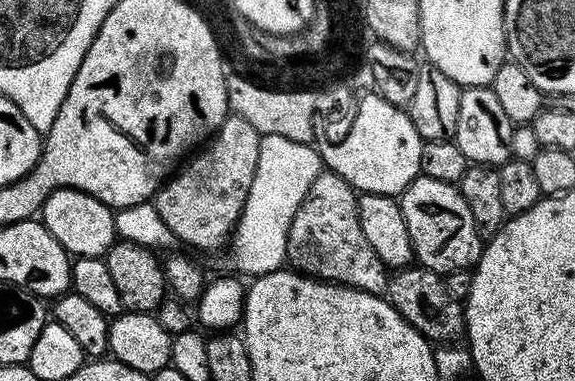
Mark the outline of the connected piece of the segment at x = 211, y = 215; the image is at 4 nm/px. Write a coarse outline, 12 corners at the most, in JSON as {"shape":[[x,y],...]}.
{"shape":[[230,115],[157,190],[178,242],[232,238],[262,134]]}

